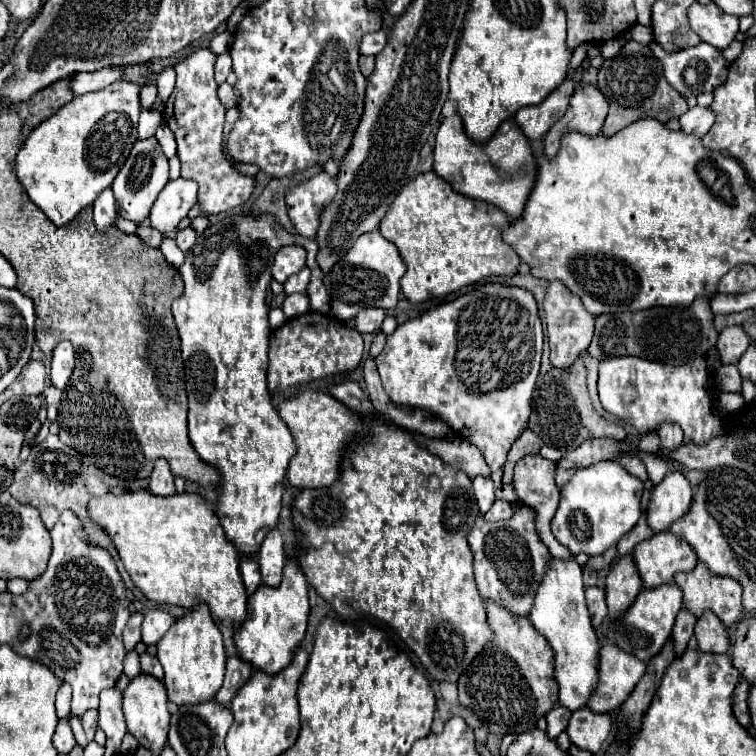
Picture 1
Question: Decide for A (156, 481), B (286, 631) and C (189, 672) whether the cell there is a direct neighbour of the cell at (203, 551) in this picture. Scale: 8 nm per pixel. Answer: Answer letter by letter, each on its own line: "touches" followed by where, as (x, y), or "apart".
A: touches (159, 495)
B: touches (245, 612)
C: touches (208, 609)

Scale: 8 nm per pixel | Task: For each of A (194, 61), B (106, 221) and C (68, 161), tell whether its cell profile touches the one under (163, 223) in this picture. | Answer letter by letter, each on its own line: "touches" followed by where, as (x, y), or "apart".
A: touches (195, 182)
B: apart
C: apart

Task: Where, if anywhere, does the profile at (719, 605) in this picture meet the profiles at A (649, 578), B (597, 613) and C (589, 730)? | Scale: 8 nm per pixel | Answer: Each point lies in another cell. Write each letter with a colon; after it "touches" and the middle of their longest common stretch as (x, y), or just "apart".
A: touches (685, 571)
B: apart
C: apart

